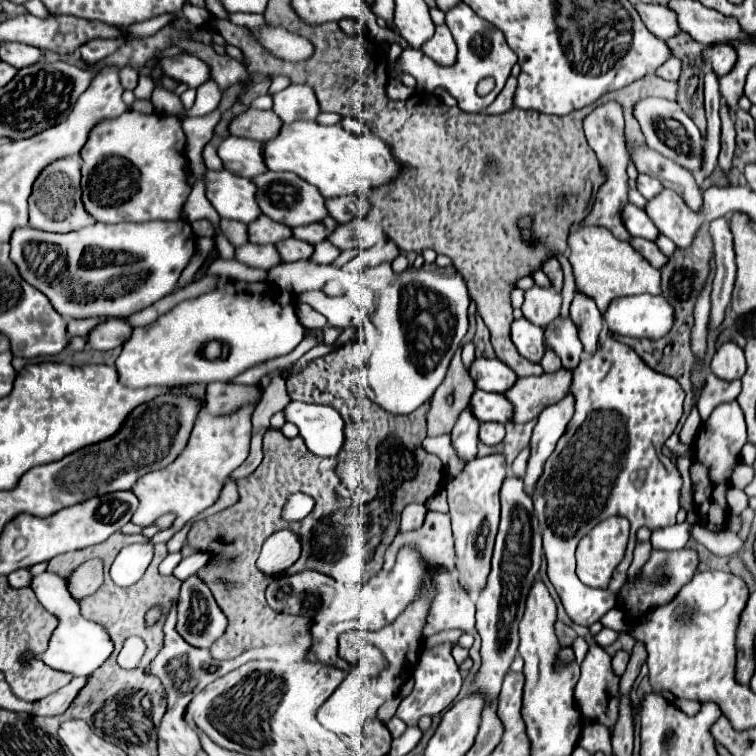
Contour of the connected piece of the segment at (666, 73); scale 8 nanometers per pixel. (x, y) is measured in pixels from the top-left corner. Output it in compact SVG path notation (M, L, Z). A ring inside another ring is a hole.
M670 58L656 74L662 76L664 80L678 80L678 78L680 78L680 68L682 68L682 60Z

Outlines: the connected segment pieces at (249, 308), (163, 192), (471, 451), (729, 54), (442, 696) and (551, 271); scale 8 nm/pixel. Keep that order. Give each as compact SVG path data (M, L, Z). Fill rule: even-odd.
M228 280L222 288L202 294L194 300L184 300L174 306L170 312L162 314L154 324L136 328L132 338L124 344L122 354L116 360L116 370L120 384L130 388L146 388L146 386L178 386L178 384L210 384L210 382L230 382L244 370L256 366L258 362L274 358L274 354L292 352L304 338L304 326L296 318L296 298L280 290L270 282L240 282ZM210 340L220 342L222 354L214 360L206 358L204 348Z
M124 112L114 120L102 120L90 132L82 148L82 200L86 210L106 224L116 222L148 222L148 220L180 220L184 202L190 194L188 184L188 158L186 134L176 116Z
M466 406L464 412L458 416L458 422L452 430L452 446L456 448L458 456L462 460L476 458L476 444L478 444L478 432L480 420L476 420L472 406Z
M714 44L712 48L704 50L704 60L718 76L726 76L734 68L738 56L730 44Z
M440 644L436 648L422 650L420 660L418 660L416 670L414 670L414 690L408 698L404 698L400 702L398 712L396 712L396 716L402 718L408 726L418 724L420 716L424 716L424 714L434 716L434 714L442 712L444 708L448 708L456 700L460 686L462 686L462 676L460 676L458 664L454 662L450 650L452 650L452 644Z
M556 258L546 260L544 266L542 266L542 270L552 280L552 286L556 286L556 290L560 292L562 290L562 266L560 266L560 262Z

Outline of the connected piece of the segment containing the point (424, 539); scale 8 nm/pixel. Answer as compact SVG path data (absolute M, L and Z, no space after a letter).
M428 512L426 522L420 530L400 532L390 544L384 568L392 568L396 562L396 552L404 544L412 544L422 554L422 562L434 574L438 570L454 570L456 568L456 552L454 552L454 536L450 528L450 516L442 512Z

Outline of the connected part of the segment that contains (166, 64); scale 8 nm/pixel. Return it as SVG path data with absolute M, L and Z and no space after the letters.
M182 54L176 58L168 58L160 62L164 74L168 74L170 78L188 84L190 88L198 88L200 84L204 84L204 80L210 78L210 68L208 64L204 64L200 58L190 56L190 54Z

